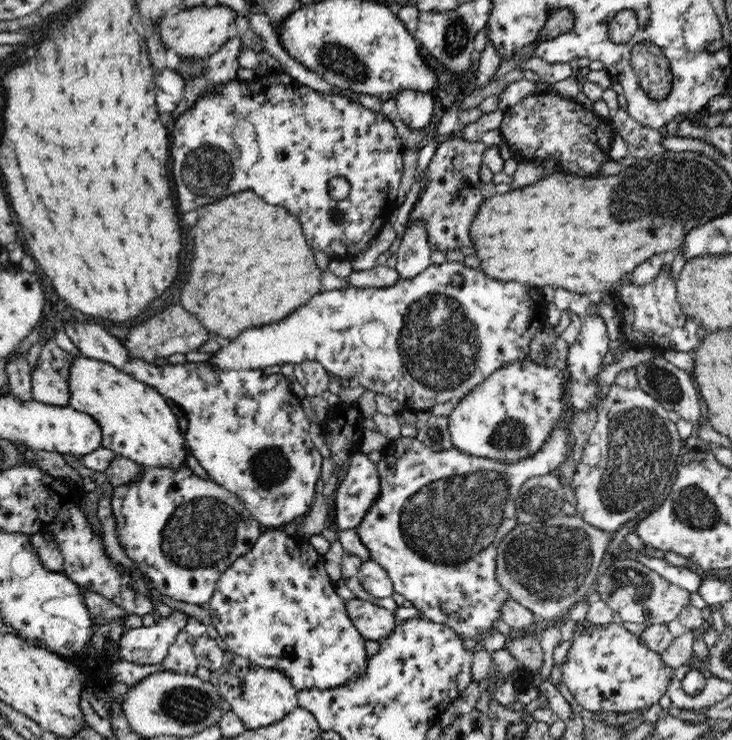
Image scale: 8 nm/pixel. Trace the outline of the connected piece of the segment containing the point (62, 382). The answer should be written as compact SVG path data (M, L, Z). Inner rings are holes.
M54 340L43 345L35 369L31 372L32 398L54 406L69 406L68 370L74 362L72 353L62 350Z

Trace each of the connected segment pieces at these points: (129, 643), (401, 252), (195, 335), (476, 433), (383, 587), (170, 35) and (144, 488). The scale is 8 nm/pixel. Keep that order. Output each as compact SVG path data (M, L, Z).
M173 609L169 616L157 616L153 625L123 631L120 657L138 665L161 664L178 633L184 631L188 617L186 612Z
M420 221L411 222L404 233L400 249L395 253L395 269L400 279L414 278L432 264L430 255L433 251L428 243L425 224Z
M170 306L164 312L150 318L150 322L142 322L138 326L128 325L129 332L126 340L120 340L128 349L132 357L154 363L156 358L169 357L171 354L188 354L198 351L199 348L210 338L208 329L199 322L198 318L189 314L182 306Z
M528 354L522 360L497 368L480 385L476 385L470 390L464 398L455 402L455 406L448 416L448 431L453 446L465 454L502 461L506 464L532 457L539 452L562 418L564 382L566 382L564 371L556 365L540 365L538 361L530 359Z
M372 559L363 561L356 577L361 587L374 598L388 598L394 594L394 587L386 569Z
M212 2L179 10L173 15L164 15L157 28L162 44L171 58L203 60L218 52L218 49L232 37L229 34L229 26L234 22L236 14L231 7Z
M141 466L142 478L138 482L130 482L130 484L122 484L122 486L114 487L113 493L110 497L112 514L115 518L115 529L117 538L120 542L122 550L126 555L138 565L140 570L139 574L144 578L147 576L154 583L154 586L163 595L163 598L174 598L188 602L188 604L197 604L202 606L209 602L215 591L216 583L220 575L238 558L246 554L252 545L258 540L258 537L265 531L265 528L250 514L250 511L245 507L241 500L235 495L226 492L223 486L217 482L212 482L210 478L202 479L196 476L195 473L188 467L183 468L166 468L165 466Z

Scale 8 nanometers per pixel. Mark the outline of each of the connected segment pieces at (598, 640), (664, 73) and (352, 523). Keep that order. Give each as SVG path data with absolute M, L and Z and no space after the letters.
M584 620L576 627L577 635L572 638L561 670L563 682L578 705L593 713L628 714L635 710L650 709L668 693L669 685L675 678L674 669L664 664L661 654L656 654L648 645L642 643L638 636L624 629L620 623L595 625Z
M640 41L634 44L630 60L639 85L646 90L648 97L662 100L673 83L671 66L663 50L653 42Z
M362 452L350 460L344 480L336 488L335 522L340 531L355 529L378 500L380 477L376 464Z

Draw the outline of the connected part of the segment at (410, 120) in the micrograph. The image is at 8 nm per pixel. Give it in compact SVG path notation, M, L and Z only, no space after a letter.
M400 90L395 98L399 122L410 130L429 126L434 120L434 99L430 92Z

